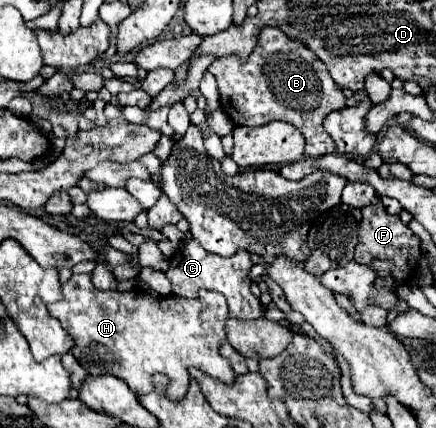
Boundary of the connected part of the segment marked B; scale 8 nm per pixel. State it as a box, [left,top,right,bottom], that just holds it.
[209,27,345,157]

